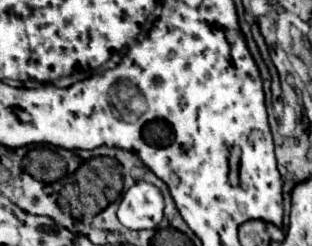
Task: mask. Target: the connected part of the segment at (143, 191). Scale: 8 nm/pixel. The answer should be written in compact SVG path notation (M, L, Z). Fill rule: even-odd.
M136 182L120 200L118 220L132 230L156 228L164 218L164 196L150 182Z

